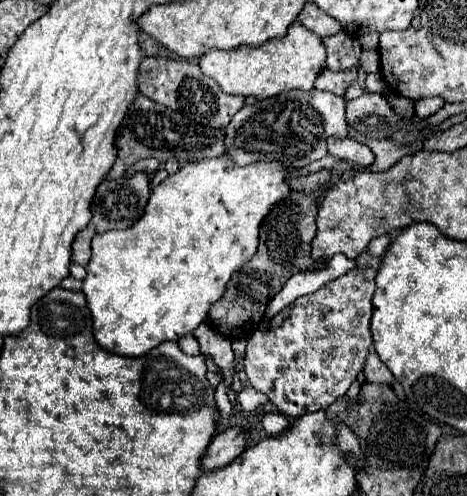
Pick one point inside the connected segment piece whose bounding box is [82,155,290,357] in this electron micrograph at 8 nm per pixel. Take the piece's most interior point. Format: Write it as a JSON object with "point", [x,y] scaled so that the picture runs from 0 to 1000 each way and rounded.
{"point":[332,567]}

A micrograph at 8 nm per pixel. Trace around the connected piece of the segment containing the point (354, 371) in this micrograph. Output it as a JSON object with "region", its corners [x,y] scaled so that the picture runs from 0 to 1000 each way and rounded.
{"region":[[[758,538],[749,542],[745,550],[737,550],[732,558],[698,571],[694,579],[685,579],[681,587],[664,591],[664,595],[647,595],[638,599],[630,611],[625,611],[625,627],[621,627],[621,639],[587,667],[544,667],[535,679],[531,679],[531,700],[527,700],[527,756],[540,772],[544,784],[552,784],[557,792],[570,792],[578,800],[578,808],[595,821],[600,833],[617,837],[617,841],[647,841],[651,833],[672,833],[672,829],[685,829],[685,825],[698,825],[707,813],[715,813],[719,804],[737,800],[745,780],[762,768],[767,752],[779,744],[779,732],[784,732],[784,720],[788,720],[788,708],[797,700],[797,675],[792,675],[792,639],[797,639],[797,595],[801,595],[801,558],[805,558],[805,546],[792,542],[792,538]]]}

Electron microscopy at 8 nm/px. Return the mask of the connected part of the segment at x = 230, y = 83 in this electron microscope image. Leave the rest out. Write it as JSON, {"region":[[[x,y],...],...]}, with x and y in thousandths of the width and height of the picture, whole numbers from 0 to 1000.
{"region":[[[630,42],[608,75],[578,79],[552,95],[522,91],[493,103],[445,103],[428,119],[428,139],[437,143],[437,151],[463,159],[475,183],[488,192],[544,192],[552,200],[570,200],[625,179],[664,183],[672,175],[681,147],[698,135],[694,119],[698,103],[690,79],[681,71],[668,71],[668,63],[660,63],[647,46]]]}

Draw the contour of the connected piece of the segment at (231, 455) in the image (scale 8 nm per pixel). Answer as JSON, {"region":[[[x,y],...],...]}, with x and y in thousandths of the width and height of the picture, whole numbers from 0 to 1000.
{"region":[[[510,861],[467,873],[450,889],[445,909],[428,925],[433,950],[471,946],[471,942],[497,933],[505,921],[514,921],[522,901],[527,901],[527,873],[518,873]]]}

